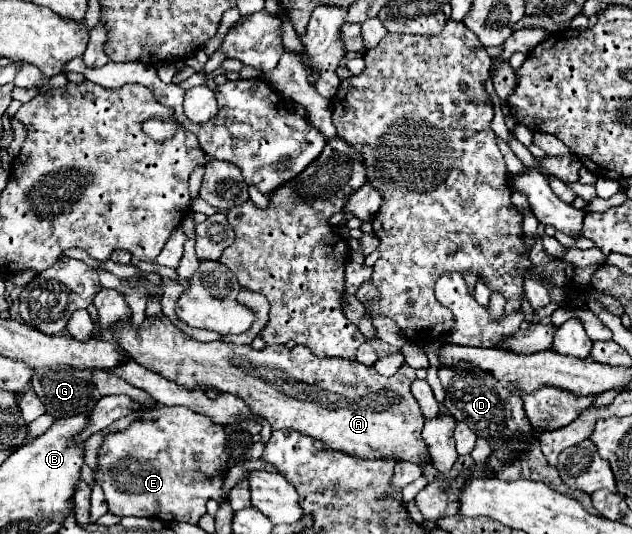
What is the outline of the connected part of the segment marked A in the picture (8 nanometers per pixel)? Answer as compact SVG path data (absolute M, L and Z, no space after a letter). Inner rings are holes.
M167 316L147 318L141 326L133 326L131 320L115 322L109 326L117 344L141 366L149 366L149 370L165 376L167 380L187 388L187 390L207 390L213 388L217 392L227 392L243 398L257 414L265 416L273 430L289 428L311 438L321 440L333 450L345 450L347 454L357 454L359 458L393 458L407 460L419 464L421 458L429 462L425 442L421 438L423 418L413 398L409 386L411 380L403 374L395 374L391 378L379 376L375 368L367 368L355 360L343 358L319 358L305 350L305 346L295 346L287 350L283 344L267 346L263 350L253 350L251 346L237 346L229 342L197 342L185 332L181 332Z

